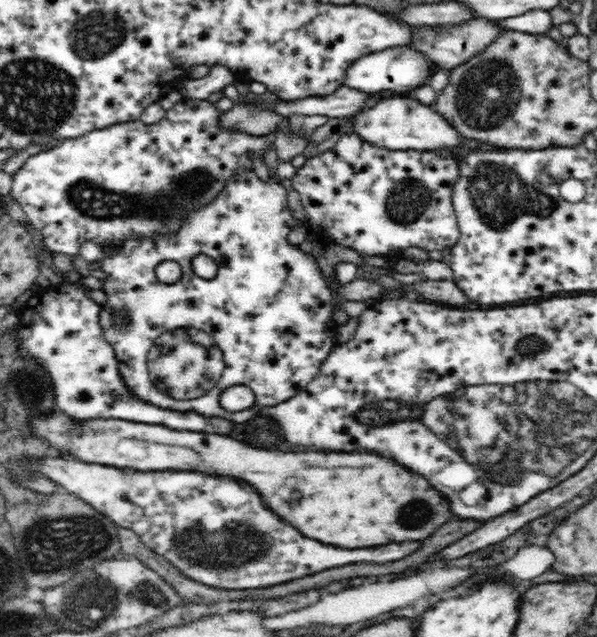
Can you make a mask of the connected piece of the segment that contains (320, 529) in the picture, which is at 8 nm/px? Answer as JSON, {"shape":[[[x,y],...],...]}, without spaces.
{"shape":[[[60,411],[49,417],[32,418],[30,429],[38,437],[48,439],[52,452],[54,450],[70,453],[72,458],[86,463],[113,466],[124,470],[184,470],[206,472],[216,476],[230,476],[236,480],[248,482],[262,498],[262,502],[284,522],[294,526],[306,538],[318,540],[322,544],[338,546],[338,548],[370,548],[382,546],[390,542],[404,542],[410,538],[428,538],[434,534],[441,524],[454,520],[456,514],[449,509],[447,498],[442,497],[431,488],[428,482],[422,482],[422,476],[410,474],[410,470],[398,470],[398,466],[390,466],[390,462],[382,462],[382,458],[374,458],[374,454],[318,454],[318,452],[278,452],[278,450],[262,450],[232,440],[228,436],[218,434],[198,434],[198,432],[178,432],[166,430],[164,426],[154,424],[138,424],[120,419],[96,419],[84,424],[73,422],[69,416]]]}

